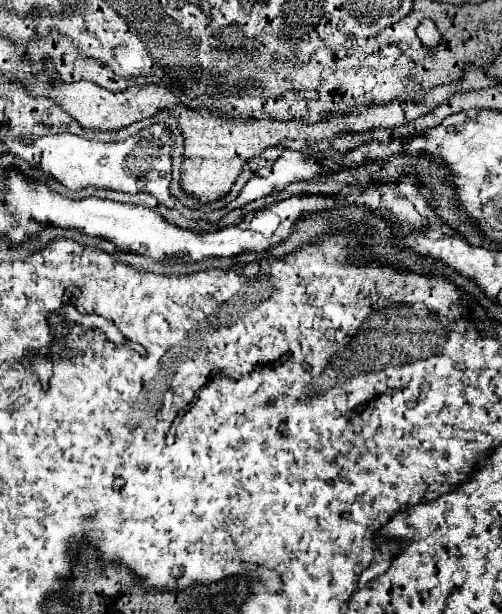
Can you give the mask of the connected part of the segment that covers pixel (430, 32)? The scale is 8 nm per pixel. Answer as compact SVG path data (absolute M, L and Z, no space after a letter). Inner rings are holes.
M424 19L424 21L418 25L416 35L418 35L418 39L422 41L422 45L424 45L428 51L434 51L434 49L440 45L440 41L438 41L438 29L436 29L434 21L430 21L430 19Z

